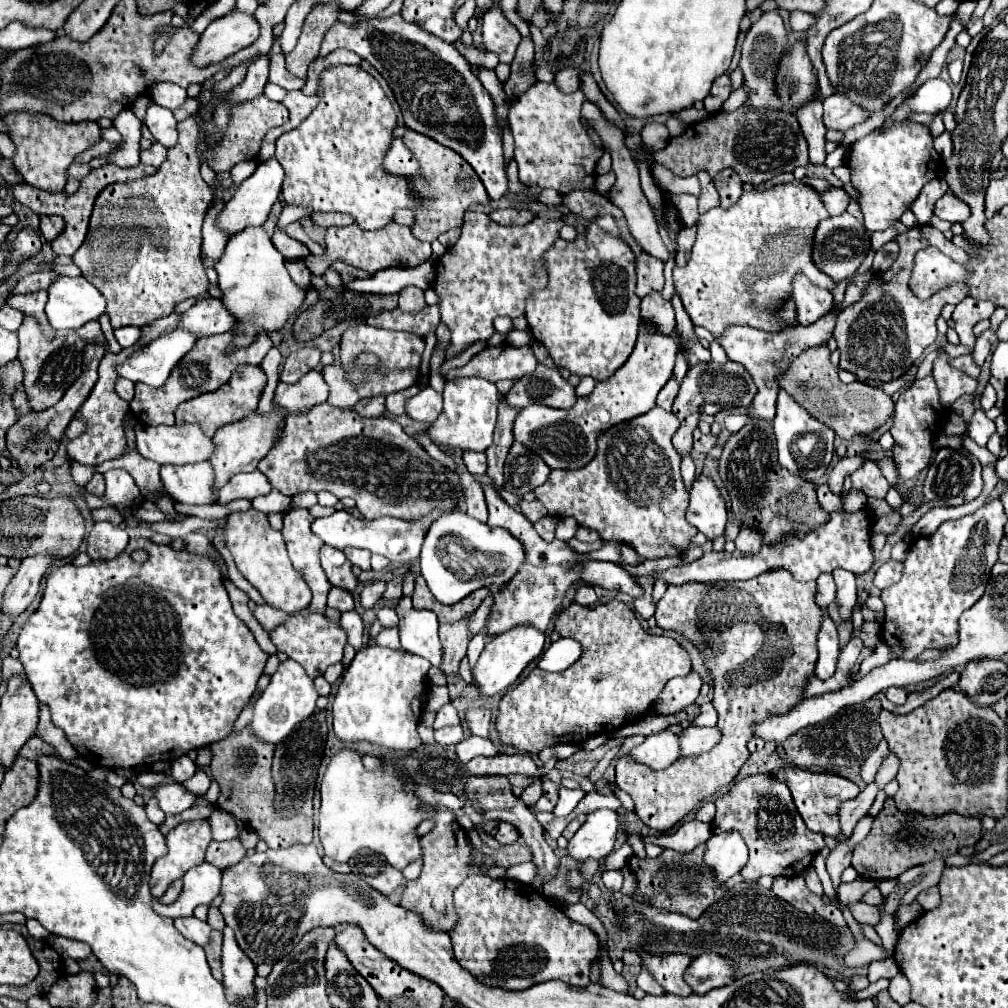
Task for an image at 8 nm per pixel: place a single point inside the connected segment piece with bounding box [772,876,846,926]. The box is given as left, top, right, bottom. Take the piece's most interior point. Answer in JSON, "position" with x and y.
{"position":[793,890]}

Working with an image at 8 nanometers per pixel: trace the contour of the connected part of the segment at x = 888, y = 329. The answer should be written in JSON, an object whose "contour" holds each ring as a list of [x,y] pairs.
{"contour":[[[914,226],[912,230],[898,234],[896,242],[900,246],[896,262],[886,272],[876,274],[876,282],[872,282],[868,298],[864,298],[864,302],[856,302],[856,306],[848,306],[848,310],[842,310],[836,322],[834,338],[840,348],[840,368],[856,374],[858,380],[890,382],[900,378],[922,356],[924,348],[936,340],[936,320],[944,304],[958,304],[970,292],[966,284],[954,282],[944,290],[938,290],[928,300],[920,300],[908,284],[912,276],[914,254],[920,248],[936,246],[960,264],[966,264],[970,258],[962,248],[954,246],[940,230],[932,226]]]}

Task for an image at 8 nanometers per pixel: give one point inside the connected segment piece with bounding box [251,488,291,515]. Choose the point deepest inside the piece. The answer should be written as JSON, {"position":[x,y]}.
{"position":[275,501]}

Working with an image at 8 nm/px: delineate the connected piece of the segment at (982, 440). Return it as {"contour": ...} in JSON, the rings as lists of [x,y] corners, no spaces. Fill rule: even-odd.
{"contour":[[[976,410],[972,420],[970,420],[970,438],[978,444],[978,446],[986,446],[990,436],[996,432],[994,420],[990,420],[986,416],[984,410]]]}

